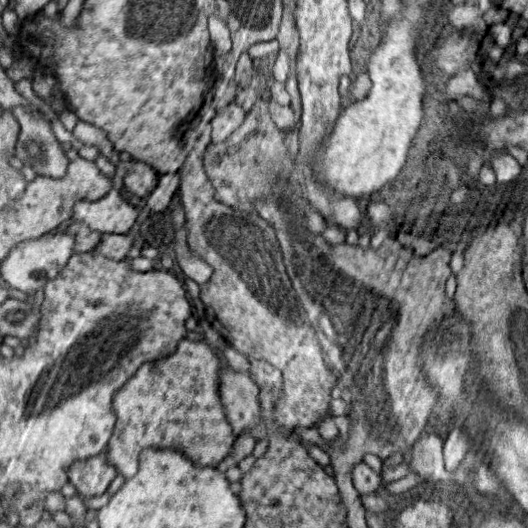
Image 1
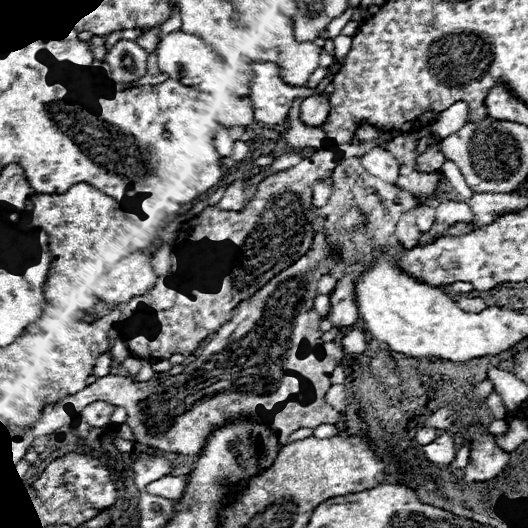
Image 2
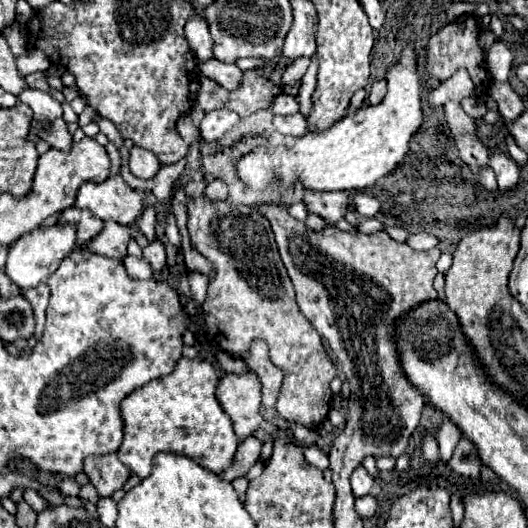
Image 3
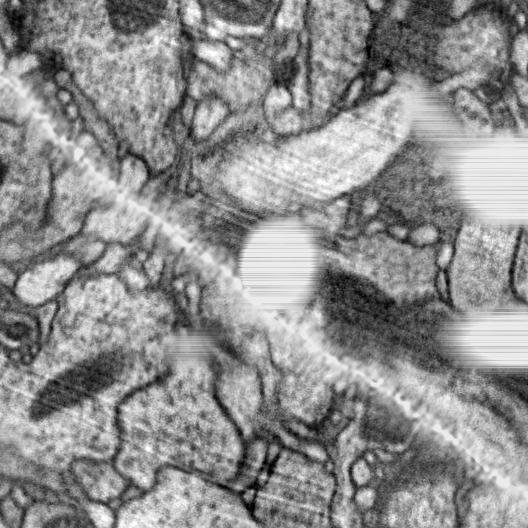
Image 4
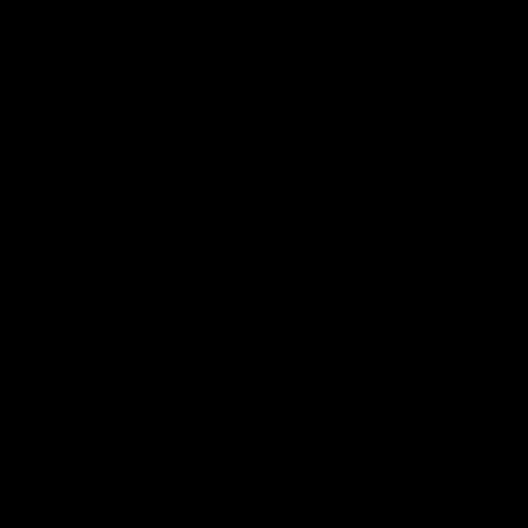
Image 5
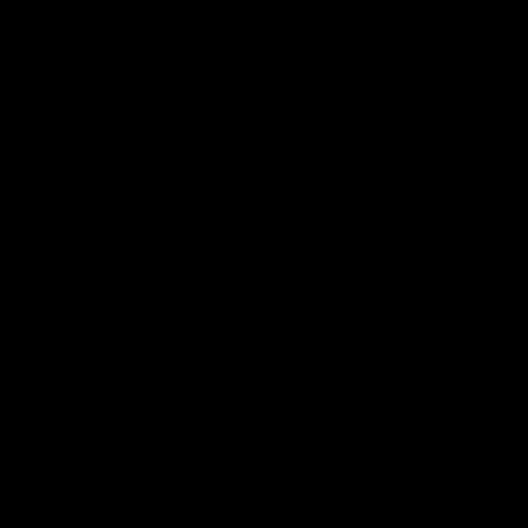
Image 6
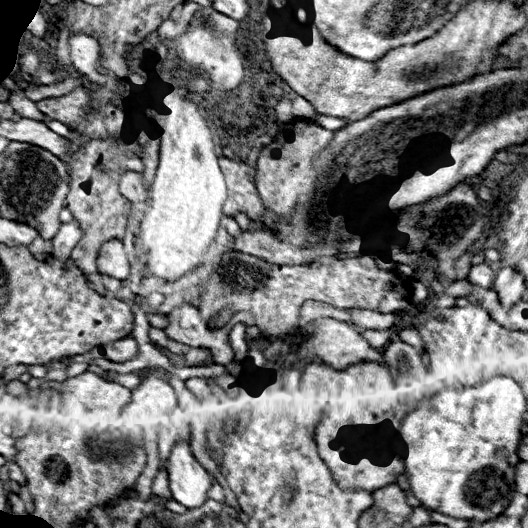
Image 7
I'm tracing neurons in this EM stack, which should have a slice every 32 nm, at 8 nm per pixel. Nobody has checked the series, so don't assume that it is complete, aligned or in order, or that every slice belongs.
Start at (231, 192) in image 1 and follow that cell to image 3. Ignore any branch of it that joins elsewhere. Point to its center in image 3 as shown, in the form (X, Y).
(218, 189)

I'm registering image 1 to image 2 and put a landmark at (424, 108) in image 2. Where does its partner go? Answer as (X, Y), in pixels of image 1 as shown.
(201, 55)

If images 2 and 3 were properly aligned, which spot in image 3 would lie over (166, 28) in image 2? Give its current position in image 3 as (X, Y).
(0, 265)

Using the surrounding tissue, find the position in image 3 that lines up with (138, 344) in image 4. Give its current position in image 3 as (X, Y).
(140, 344)

